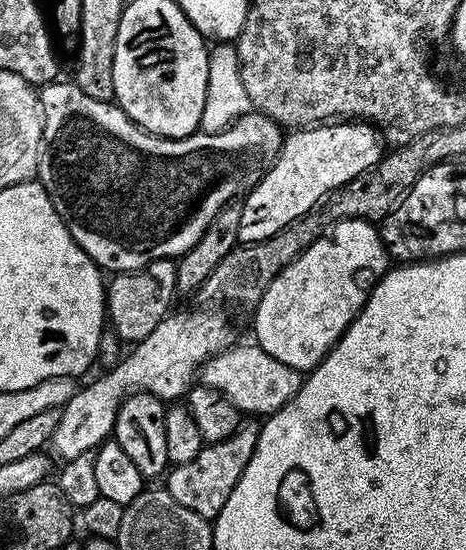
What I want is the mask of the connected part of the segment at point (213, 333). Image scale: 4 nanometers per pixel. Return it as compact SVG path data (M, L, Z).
M202 307L195 313L171 312L163 321L156 323L156 328L152 330L143 341L137 342L134 349L115 369L107 371L103 377L95 379L91 385L79 388L72 395L72 399L67 405L63 405L60 415L60 427L56 427L54 440L52 442L53 456L62 457L63 462L76 459L76 455L84 455L84 451L89 449L97 450L103 441L107 440L114 432L118 406L126 400L132 393L151 393L156 395L163 403L174 403L185 398L189 394L200 370L210 358L218 353L223 353L235 344L234 325L221 313L218 307Z

